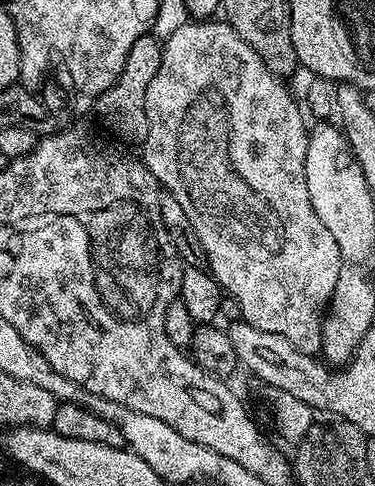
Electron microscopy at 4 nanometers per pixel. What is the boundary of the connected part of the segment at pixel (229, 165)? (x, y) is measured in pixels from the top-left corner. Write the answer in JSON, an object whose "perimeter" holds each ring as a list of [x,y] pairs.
{"perimeter":[[[188,21],[181,28],[164,40],[161,49],[159,73],[151,81],[147,89],[146,104],[147,137],[143,144],[143,162],[146,168],[156,177],[158,184],[171,192],[175,201],[187,209],[187,217],[193,223],[193,231],[199,237],[201,248],[205,250],[208,270],[212,271],[217,284],[226,296],[237,302],[241,310],[240,318],[250,323],[255,329],[263,329],[267,333],[279,333],[286,344],[289,343],[297,351],[305,355],[317,355],[321,349],[321,323],[325,320],[325,312],[329,310],[329,302],[335,293],[335,281],[339,281],[341,254],[339,245],[335,245],[335,237],[327,230],[327,225],[319,221],[319,213],[315,213],[315,205],[311,205],[311,196],[307,193],[307,149],[309,148],[310,128],[305,127],[305,119],[301,116],[302,104],[293,99],[288,86],[278,76],[263,65],[259,53],[235,33],[224,21]]]}

